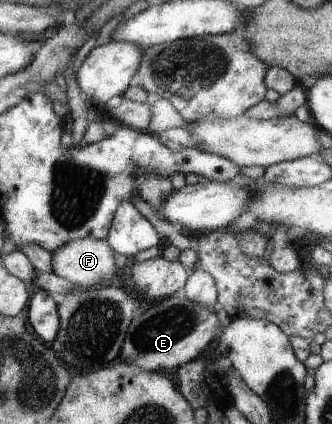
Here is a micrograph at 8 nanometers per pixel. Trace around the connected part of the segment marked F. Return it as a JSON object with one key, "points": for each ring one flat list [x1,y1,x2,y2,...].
{"points":[[77,239,53,253,54,273,71,281,76,288,89,291,116,273,114,251,106,240]]}

